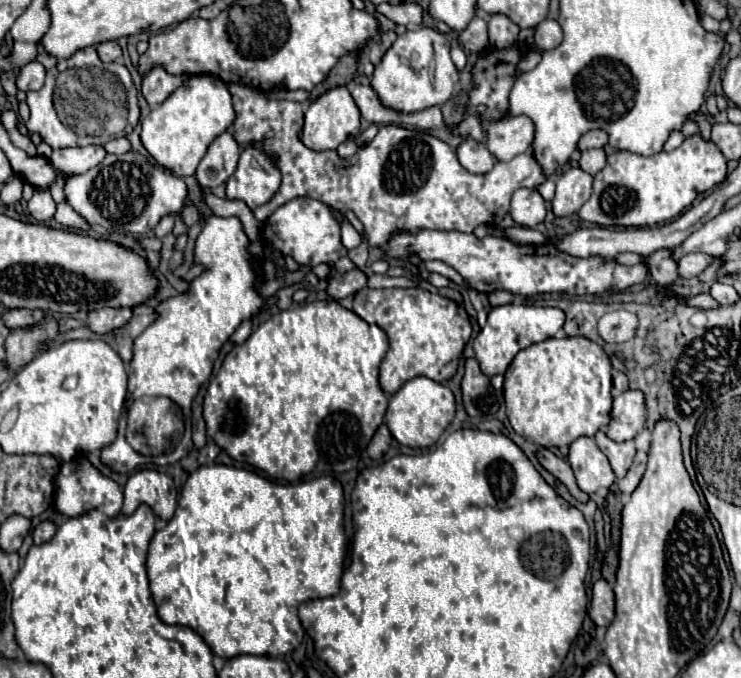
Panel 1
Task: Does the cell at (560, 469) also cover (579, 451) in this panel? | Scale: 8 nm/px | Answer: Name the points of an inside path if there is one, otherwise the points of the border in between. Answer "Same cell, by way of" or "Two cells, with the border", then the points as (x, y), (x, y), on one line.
Two cells, with the border (566, 459), (574, 472), (578, 487), (589, 496)

